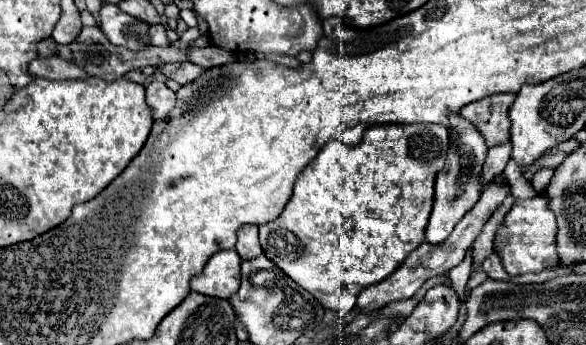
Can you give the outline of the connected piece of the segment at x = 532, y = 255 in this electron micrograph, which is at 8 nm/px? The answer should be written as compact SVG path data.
M535 196L531 200L517 200L495 234L495 252L501 256L505 270L513 276L541 272L543 268L555 266L559 262L559 256L555 252L555 232L555 214L549 210L543 196Z

